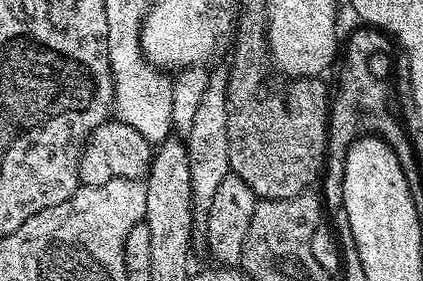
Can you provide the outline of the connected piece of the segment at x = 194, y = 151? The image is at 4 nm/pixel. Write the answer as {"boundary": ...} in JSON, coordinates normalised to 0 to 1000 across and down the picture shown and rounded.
{"boundary":[[[520,253],[489,288],[489,320],[470,331],[470,363],[456,409],[452,463],[437,477],[447,605],[454,623],[454,708],[459,740],[487,751],[504,722],[504,690],[522,637],[546,612],[541,594],[541,466],[537,463],[537,267]]]}

